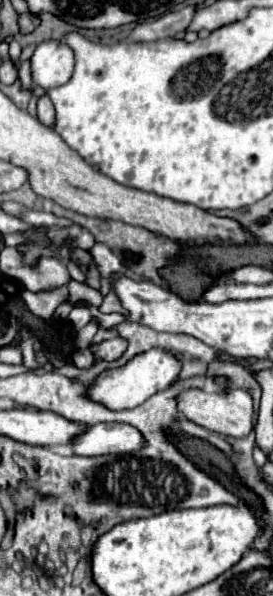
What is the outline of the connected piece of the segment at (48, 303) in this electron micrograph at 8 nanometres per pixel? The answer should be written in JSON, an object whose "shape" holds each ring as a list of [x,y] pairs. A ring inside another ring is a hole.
{"shape":[[[60,287],[56,291],[42,291],[42,293],[30,293],[28,289],[24,289],[22,299],[32,315],[40,319],[50,319],[54,315],[54,309],[68,299],[68,287]]]}

